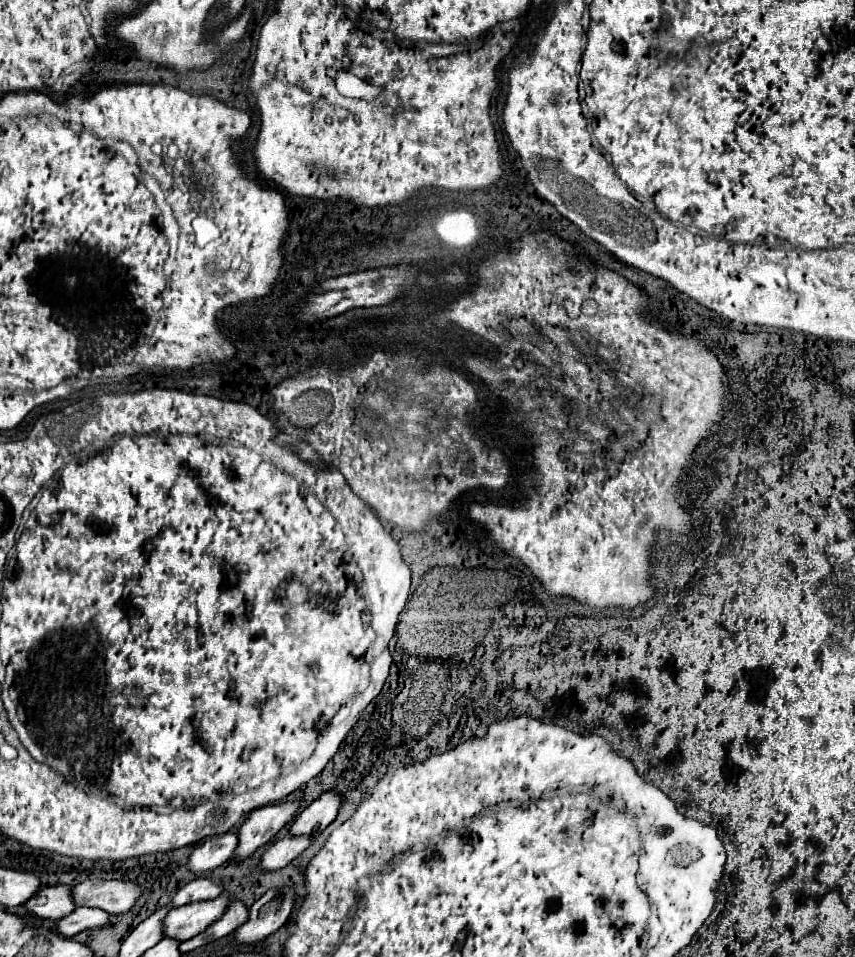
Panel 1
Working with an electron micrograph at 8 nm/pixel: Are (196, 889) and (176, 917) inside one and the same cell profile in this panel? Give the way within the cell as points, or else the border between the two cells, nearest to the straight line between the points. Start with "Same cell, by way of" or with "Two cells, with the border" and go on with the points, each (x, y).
Two cells, with the border (172, 907), (180, 908), (186, 905), (191, 905), (193, 902), (211, 901), (215, 898), (218, 898), (224, 891)

